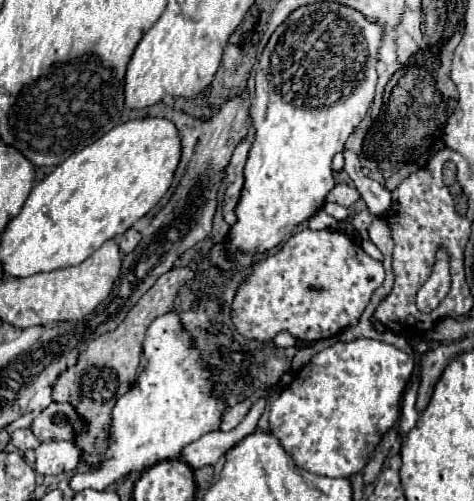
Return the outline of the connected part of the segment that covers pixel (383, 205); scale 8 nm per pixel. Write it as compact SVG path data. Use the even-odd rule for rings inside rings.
M365 175L353 179L357 191L361 193L361 199L367 203L369 211L375 215L383 215L391 207L391 191L385 189L385 185L371 180Z

